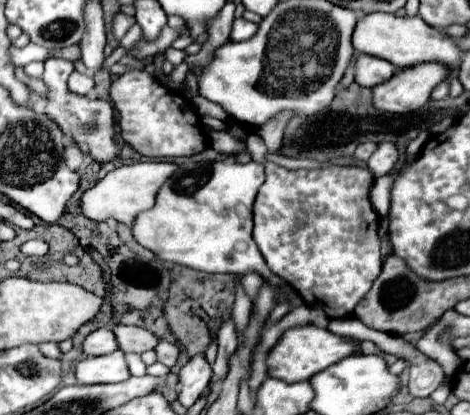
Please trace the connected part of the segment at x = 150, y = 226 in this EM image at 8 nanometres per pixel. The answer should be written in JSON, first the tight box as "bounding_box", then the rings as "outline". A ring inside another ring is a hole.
{"bounding_box":[132,163,302,307],"outline":[[[190,163],[188,169],[180,169],[174,173],[174,177],[160,189],[156,205],[144,213],[140,213],[134,221],[132,233],[140,245],[156,253],[164,261],[172,261],[196,271],[204,273],[234,273],[234,275],[244,275],[244,273],[258,273],[264,281],[270,283],[270,287],[278,295],[278,303],[288,303],[292,307],[302,305],[300,295],[290,289],[278,275],[270,273],[262,253],[258,251],[254,239],[252,239],[252,205],[254,197],[264,183],[264,169],[260,163]]]}

